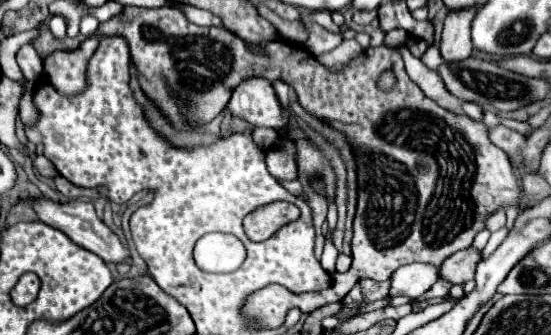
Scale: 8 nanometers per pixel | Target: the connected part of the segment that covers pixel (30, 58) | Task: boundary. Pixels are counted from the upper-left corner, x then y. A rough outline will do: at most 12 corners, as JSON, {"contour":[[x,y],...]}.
{"contour":[[24,45],[16,59],[28,81],[42,75],[42,59],[32,45]]}

